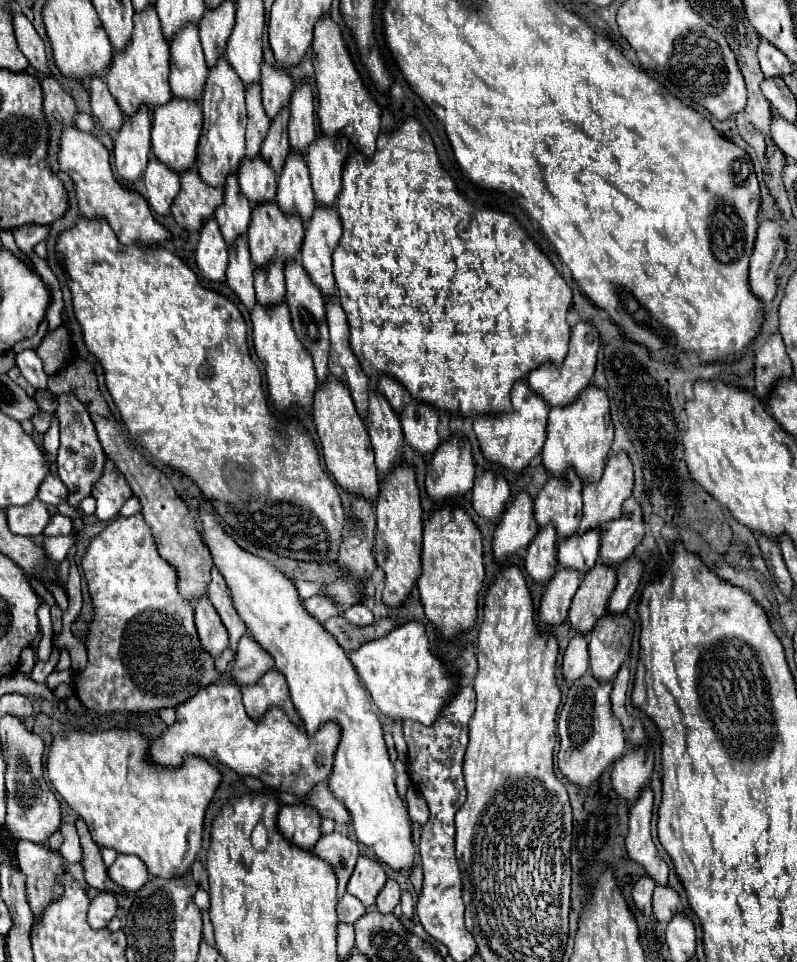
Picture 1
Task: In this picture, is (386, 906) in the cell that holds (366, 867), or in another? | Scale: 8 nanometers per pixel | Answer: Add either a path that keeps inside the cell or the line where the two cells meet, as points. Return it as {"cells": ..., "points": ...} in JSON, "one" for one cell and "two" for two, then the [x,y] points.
{"cells":"two","points":[[376,909],[377,896],[379,895],[379,892],[381,892],[381,890],[383,889],[383,886],[385,886],[385,884],[387,883],[388,879]]}

